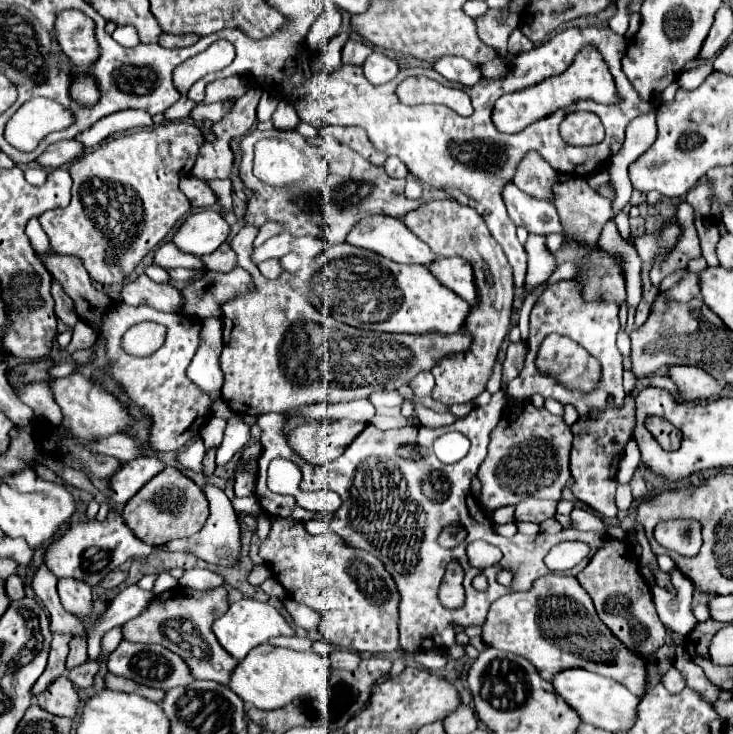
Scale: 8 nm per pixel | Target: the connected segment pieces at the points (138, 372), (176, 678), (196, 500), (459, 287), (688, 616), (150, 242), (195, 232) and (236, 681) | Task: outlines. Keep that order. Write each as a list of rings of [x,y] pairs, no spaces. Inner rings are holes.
[[[119,304],[119,306],[111,308],[103,318],[101,338],[105,340],[105,346],[107,346],[111,372],[121,382],[121,386],[131,396],[131,400],[139,408],[143,408],[143,412],[153,420],[153,428],[151,428],[151,436],[149,436],[151,450],[169,452],[169,450],[183,448],[183,444],[187,440],[191,440],[199,434],[201,426],[211,416],[211,406],[213,406],[211,396],[201,392],[197,386],[193,386],[193,382],[189,382],[189,378],[185,374],[189,362],[193,360],[193,356],[199,348],[199,340],[201,340],[199,334],[201,334],[201,322],[197,322],[195,318],[189,318],[183,314],[159,312],[159,310],[153,310],[151,306]],[[145,320],[153,320],[153,322],[167,326],[165,344],[151,356],[145,356],[145,358],[131,356],[121,348],[121,338],[123,338],[125,330],[129,330],[133,324],[139,324]]]
[[[123,640],[109,656],[109,670],[113,674],[119,674],[121,678],[129,678],[137,684],[153,686],[153,688],[163,688],[169,690],[173,686],[187,686],[195,678],[191,676],[189,666],[185,666],[185,660],[171,650],[157,646],[157,644],[135,644],[129,640]]]
[[[167,466],[161,474],[157,474],[157,478],[153,478],[153,482],[149,482],[149,486],[143,486],[141,492],[125,504],[123,518],[139,540],[149,546],[159,546],[173,538],[187,538],[199,532],[209,518],[209,502],[191,478],[187,478],[181,470]]]
[[[437,258],[429,266],[433,276],[463,300],[477,304],[477,286],[473,282],[473,266],[465,258]]]
[[[681,570],[671,572],[671,582],[677,590],[677,600],[673,604],[657,606],[657,612],[665,626],[669,626],[673,632],[687,638],[689,632],[693,630],[693,626],[697,624],[693,610],[691,610],[691,596],[693,596],[695,586],[691,586],[689,578]]]
[[[171,122],[156,128],[139,128],[134,132],[119,132],[119,138],[113,138],[101,144],[93,152],[79,156],[69,172],[73,178],[73,198],[67,208],[47,210],[39,216],[41,228],[51,240],[51,246],[57,254],[77,256],[87,268],[89,276],[105,286],[123,282],[137,264],[169,234],[175,222],[191,210],[189,200],[179,190],[179,180],[191,172],[199,148],[205,138],[197,126],[187,126],[189,122]]]
[[[207,208],[191,214],[173,236],[173,242],[183,252],[203,256],[217,250],[227,240],[229,232],[231,226],[223,214]]]
[[[261,644],[253,648],[247,658],[241,660],[239,666],[233,670],[229,688],[245,704],[253,704],[259,710],[277,710],[281,706],[287,706],[293,698],[310,692],[306,696],[317,700],[317,706],[327,714],[329,705],[322,704],[325,701],[324,689],[329,688],[329,674],[331,662],[315,652],[293,652],[287,648],[275,648],[271,644]]]

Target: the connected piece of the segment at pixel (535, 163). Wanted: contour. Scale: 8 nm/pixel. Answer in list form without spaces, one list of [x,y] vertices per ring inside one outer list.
[[[527,154],[519,170],[515,174],[515,186],[527,192],[529,196],[545,202],[553,202],[553,186],[559,182],[559,174],[539,156],[539,154]]]

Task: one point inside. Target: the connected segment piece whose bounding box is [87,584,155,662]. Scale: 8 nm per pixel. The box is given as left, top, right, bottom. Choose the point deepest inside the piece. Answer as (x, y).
(130, 602)

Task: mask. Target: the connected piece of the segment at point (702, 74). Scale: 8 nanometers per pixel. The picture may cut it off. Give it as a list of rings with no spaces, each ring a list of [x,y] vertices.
[[[709,62],[707,64],[699,64],[699,66],[683,72],[679,76],[679,84],[685,84],[685,88],[693,90],[693,88],[697,88],[707,78],[709,72],[713,72],[713,66]]]

